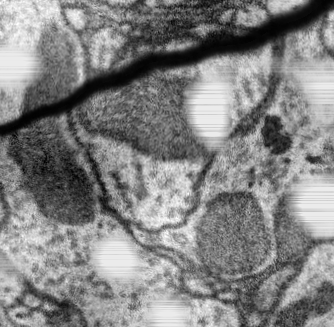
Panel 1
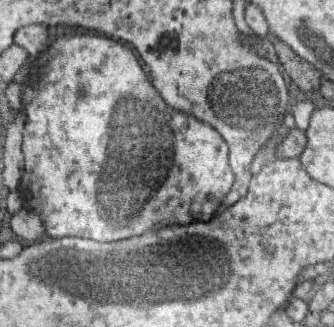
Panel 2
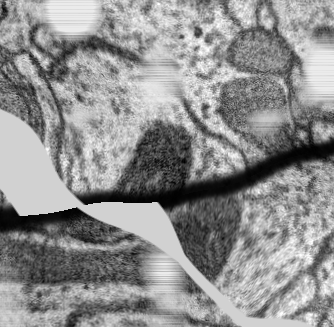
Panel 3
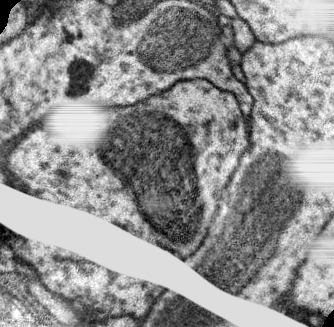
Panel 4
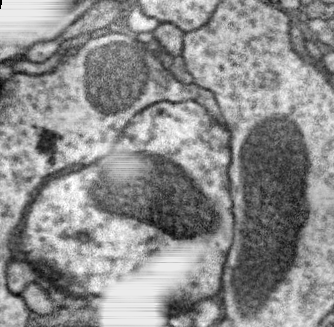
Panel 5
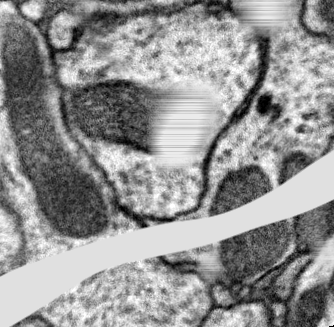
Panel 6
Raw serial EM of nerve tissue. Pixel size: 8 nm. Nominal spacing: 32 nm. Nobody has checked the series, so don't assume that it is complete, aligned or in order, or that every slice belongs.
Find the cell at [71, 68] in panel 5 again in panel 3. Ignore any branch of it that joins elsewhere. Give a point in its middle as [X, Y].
[183, 41]

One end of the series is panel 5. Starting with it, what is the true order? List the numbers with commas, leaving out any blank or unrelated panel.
5, 2, 4, 1, 6, 3

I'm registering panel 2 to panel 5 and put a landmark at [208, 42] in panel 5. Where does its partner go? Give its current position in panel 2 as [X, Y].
[294, 183]

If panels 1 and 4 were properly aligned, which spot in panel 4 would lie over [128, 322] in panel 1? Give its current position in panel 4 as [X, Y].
[319, 58]

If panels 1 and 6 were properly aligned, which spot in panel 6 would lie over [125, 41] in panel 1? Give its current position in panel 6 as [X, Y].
[81, 18]

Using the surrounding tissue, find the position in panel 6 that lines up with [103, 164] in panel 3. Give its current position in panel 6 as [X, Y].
[152, 65]

